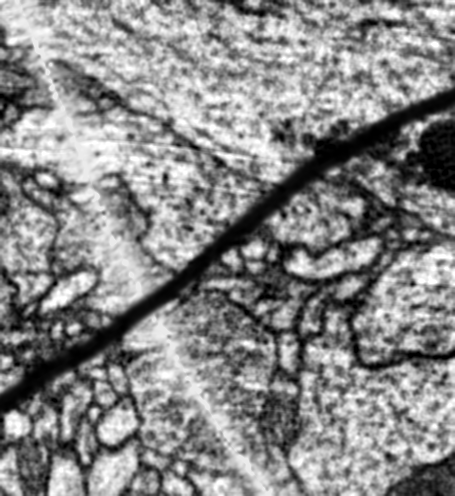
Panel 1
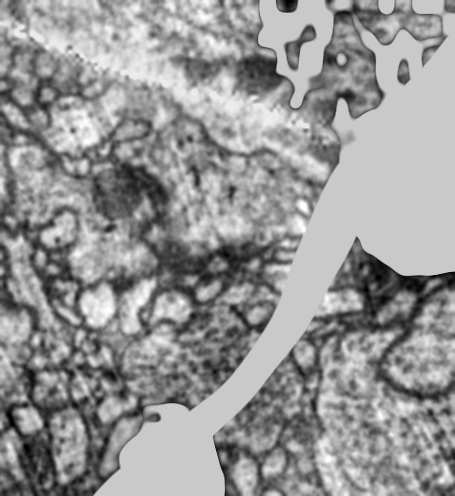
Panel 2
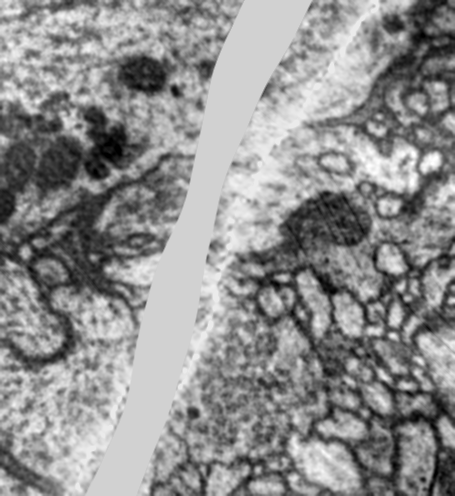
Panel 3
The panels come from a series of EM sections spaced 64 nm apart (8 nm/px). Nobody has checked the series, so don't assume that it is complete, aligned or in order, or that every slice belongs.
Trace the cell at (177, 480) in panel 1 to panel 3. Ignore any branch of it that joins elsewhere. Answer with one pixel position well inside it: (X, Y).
(271, 486)

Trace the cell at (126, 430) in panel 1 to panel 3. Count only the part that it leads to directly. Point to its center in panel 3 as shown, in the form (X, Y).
(341, 425)

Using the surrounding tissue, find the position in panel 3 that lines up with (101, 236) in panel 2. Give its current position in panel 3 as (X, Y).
(353, 260)

